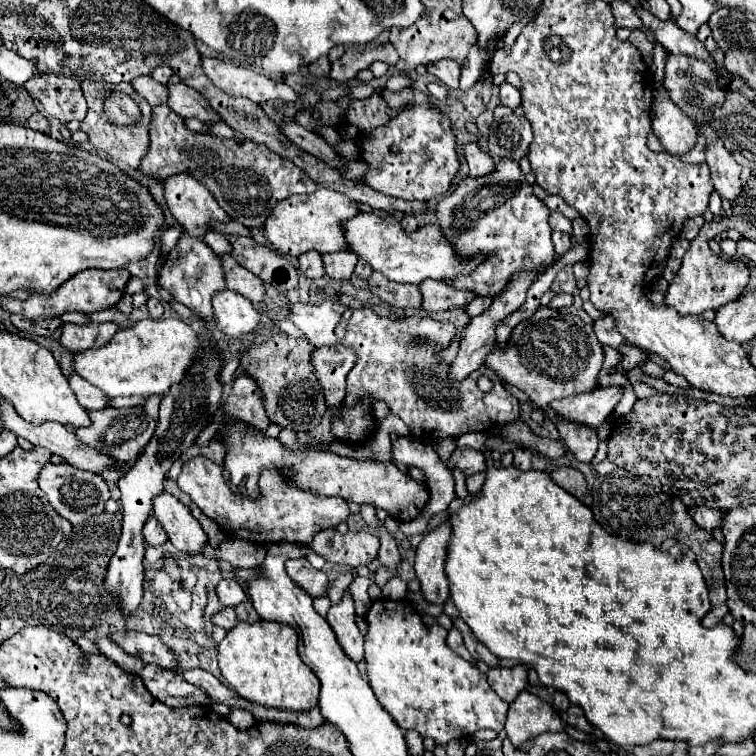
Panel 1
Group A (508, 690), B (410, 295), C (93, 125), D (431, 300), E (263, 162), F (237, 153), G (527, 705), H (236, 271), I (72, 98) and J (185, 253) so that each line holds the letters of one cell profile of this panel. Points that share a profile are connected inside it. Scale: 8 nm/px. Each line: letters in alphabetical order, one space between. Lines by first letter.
A
B
C
D
E F
G
H
I
J

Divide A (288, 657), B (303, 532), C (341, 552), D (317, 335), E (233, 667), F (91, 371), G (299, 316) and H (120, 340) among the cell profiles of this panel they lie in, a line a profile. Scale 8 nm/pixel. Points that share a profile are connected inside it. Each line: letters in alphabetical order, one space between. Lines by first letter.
A E
B
C
D G
F H

